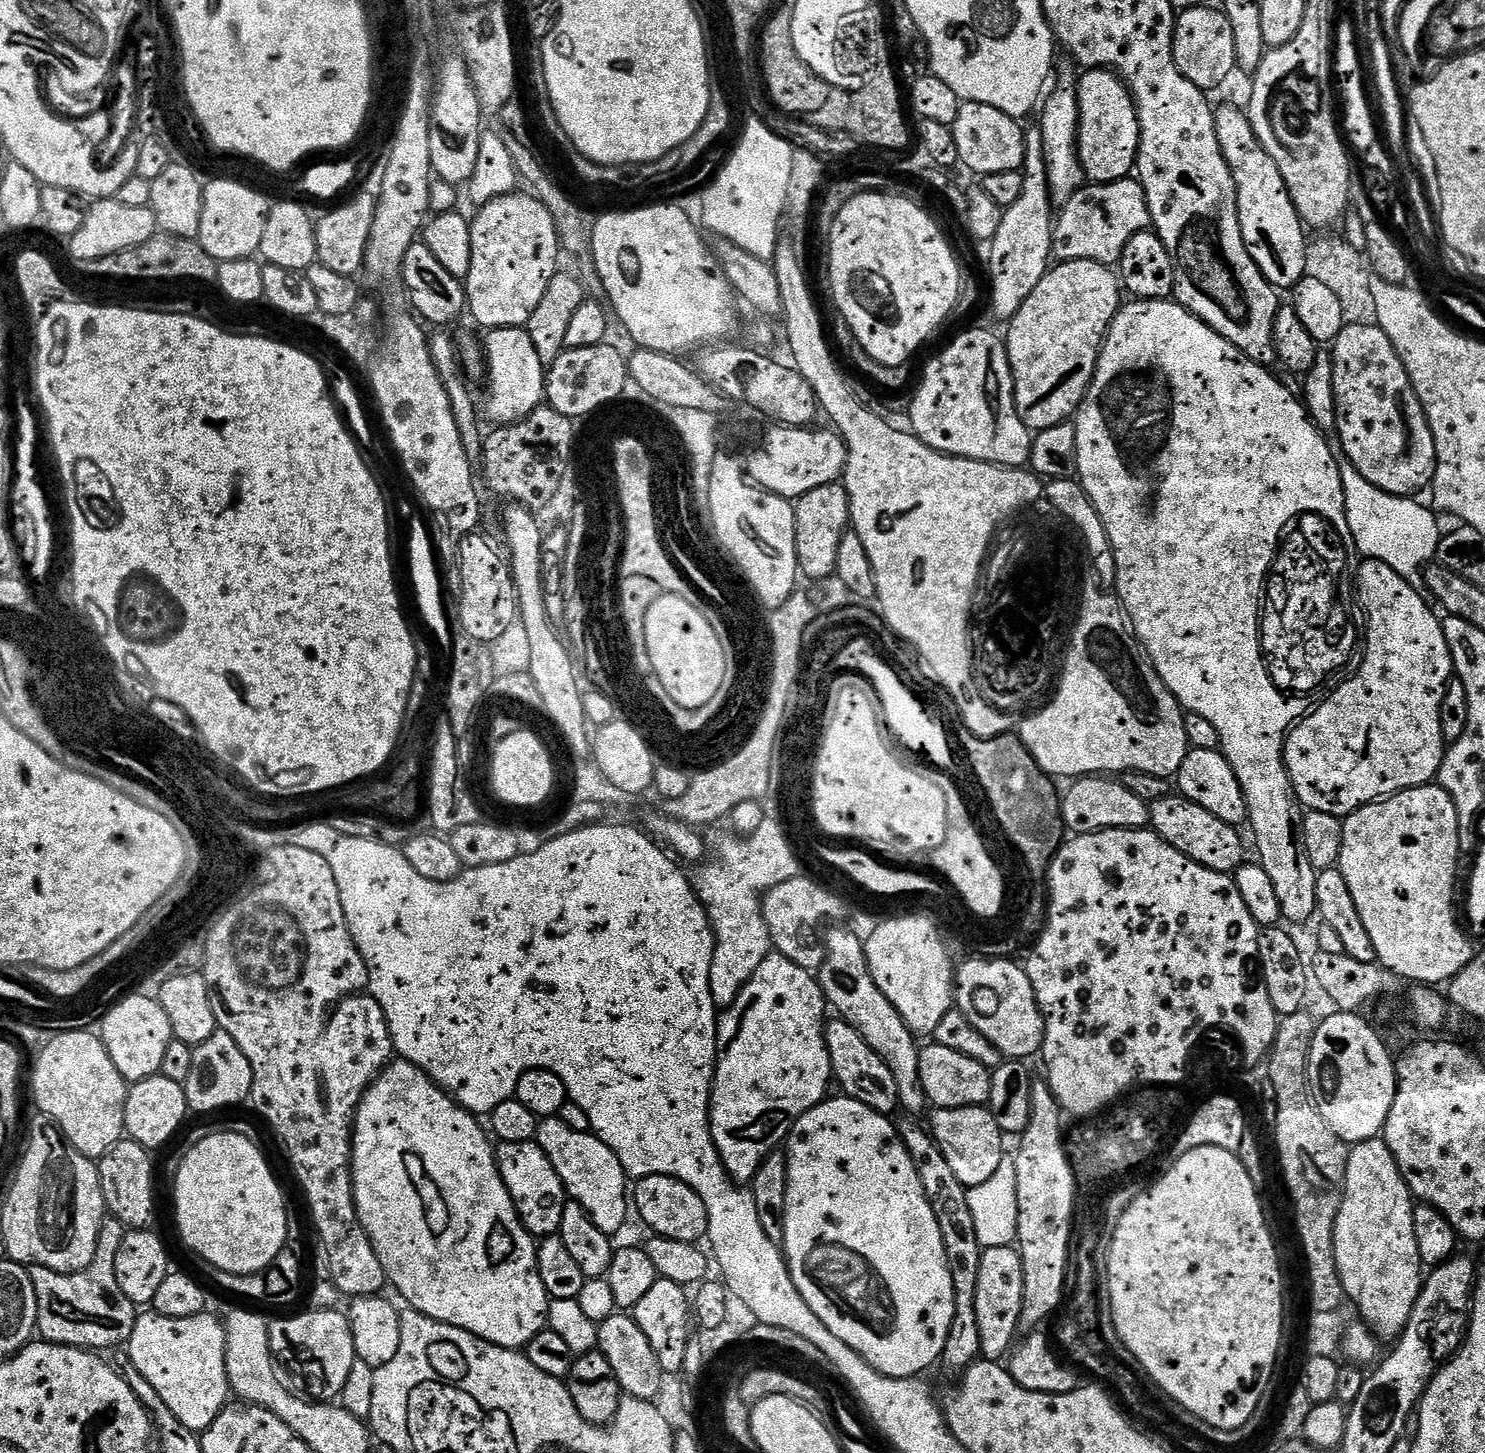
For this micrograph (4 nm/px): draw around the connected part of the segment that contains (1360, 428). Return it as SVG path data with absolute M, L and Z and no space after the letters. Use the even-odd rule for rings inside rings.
M1345 323L1342 334L1334 342L1332 369L1334 370L1334 398L1336 399L1336 431L1340 444L1348 455L1355 472L1366 482L1395 496L1415 497L1416 492L1431 489L1436 476L1436 447L1426 410L1406 374L1406 366L1394 350L1394 342L1380 329L1379 324L1360 326Z

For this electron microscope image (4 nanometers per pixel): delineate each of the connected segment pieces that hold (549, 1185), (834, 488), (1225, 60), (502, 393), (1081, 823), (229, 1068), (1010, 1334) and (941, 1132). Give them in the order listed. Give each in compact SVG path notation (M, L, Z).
M535 1140L506 1142L497 1143L494 1151L500 1177L514 1202L518 1218L524 1223L524 1229L534 1238L557 1235L562 1222L566 1193L562 1178L558 1178L558 1170L554 1170L542 1146L538 1146Z
M843 483L827 484L810 490L810 494L802 494L795 501L796 521L796 553L800 563L800 572L808 575L812 582L824 582L836 572L839 546L844 533L849 531L850 517L848 515L848 495Z
M1219 7L1185 8L1177 15L1172 39L1172 53L1178 70L1194 86L1205 90L1216 88L1231 72L1237 71L1234 30L1230 18Z
M523 327L493 328L486 336L482 340L488 384L486 416L496 426L513 424L545 403L546 365L538 358L538 350L534 350L534 342L530 342L530 334Z
M1104 774L1082 776L1071 781L1068 789L1063 789L1060 802L1060 817L1064 819L1065 829L1072 836L1085 836L1095 832L1105 832L1111 828L1149 827L1149 801L1138 798L1119 778L1109 778Z
M216 1031L206 1042L195 1045L194 1066L190 1078L184 1083L184 1092L188 1096L188 1107L193 1113L216 1112L219 1108L232 1108L249 1099L252 1091L252 1071L246 1054L238 1050L238 1042L230 1034Z
M1012 1246L983 1249L980 1253L978 1286L974 1298L974 1310L978 1314L980 1356L983 1359L1000 1362L1009 1355L1017 1339L1016 1332L1021 1331L1020 1315L1023 1301L1024 1283L1022 1282L1022 1258L1019 1251Z
M987 1106L978 1108L937 1108L931 1113L931 1116L930 1131L932 1136L935 1138L937 1146L942 1150L942 1154L946 1154L946 1162L950 1162L958 1182L962 1182L965 1188L969 1189L974 1186L982 1186L982 1182L994 1178L998 1166L1002 1166L1002 1162L1006 1159L1006 1152L1004 1152L1006 1136L1005 1133L1001 1132L998 1122L994 1122L994 1114Z

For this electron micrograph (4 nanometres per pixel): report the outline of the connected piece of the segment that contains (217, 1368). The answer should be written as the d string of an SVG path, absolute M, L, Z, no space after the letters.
M148 1310L137 1315L136 1325L126 1345L127 1359L136 1367L138 1374L158 1390L158 1398L166 1402L170 1414L182 1422L191 1432L203 1434L214 1422L214 1418L230 1400L228 1375L226 1374L226 1338L224 1325L211 1314L194 1318L166 1318Z

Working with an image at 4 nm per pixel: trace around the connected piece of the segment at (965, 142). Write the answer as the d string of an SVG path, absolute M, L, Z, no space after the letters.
M970 100L961 103L958 118L950 127L954 134L954 146L958 146L960 164L972 172L977 172L977 177L1002 174L1002 170L1018 172L1023 169L1025 129L1021 121L1002 114L1002 110L994 110L994 106Z

